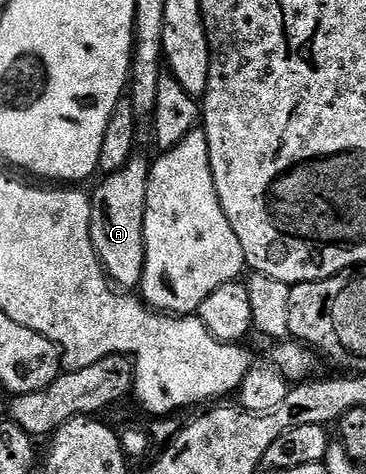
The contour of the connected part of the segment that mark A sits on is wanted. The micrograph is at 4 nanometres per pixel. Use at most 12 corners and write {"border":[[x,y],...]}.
{"border":[[133,156],[91,200],[107,277],[138,287],[151,167]]}

